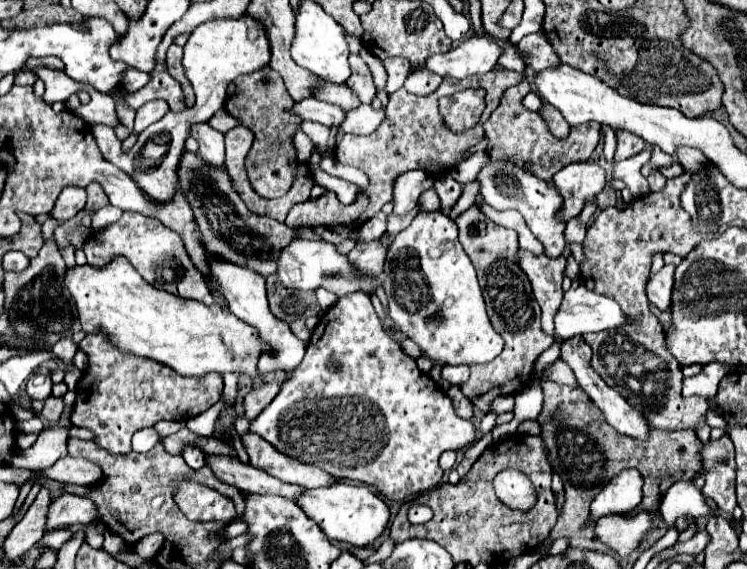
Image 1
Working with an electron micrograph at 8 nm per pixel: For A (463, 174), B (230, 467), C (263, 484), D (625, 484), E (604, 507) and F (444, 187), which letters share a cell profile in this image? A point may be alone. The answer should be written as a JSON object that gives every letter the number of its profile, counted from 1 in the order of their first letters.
{"A":1,"B":2,"C":2,"D":3,"E":3,"F":4}

